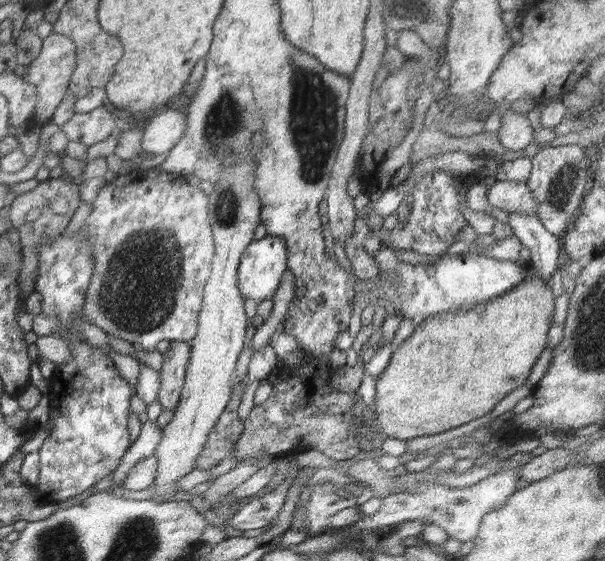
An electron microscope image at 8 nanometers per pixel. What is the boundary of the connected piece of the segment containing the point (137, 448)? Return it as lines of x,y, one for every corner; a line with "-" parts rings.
147,420
142,424
139,436
129,446
129,450
121,458
119,466
113,471
113,486
122,486
125,477
137,463
154,455
162,435
163,433
155,421

